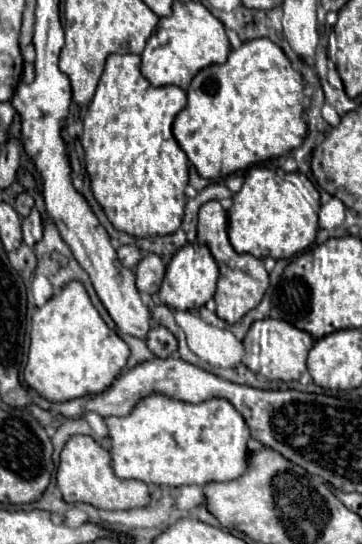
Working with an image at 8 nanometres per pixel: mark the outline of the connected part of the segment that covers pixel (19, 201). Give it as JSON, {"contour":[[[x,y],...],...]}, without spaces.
{"contour":[[[20,194],[20,196],[16,198],[16,210],[18,210],[18,214],[20,214],[22,218],[26,218],[26,216],[30,214],[32,206],[34,206],[32,196],[28,196],[28,194]]]}

